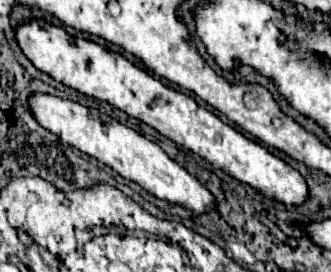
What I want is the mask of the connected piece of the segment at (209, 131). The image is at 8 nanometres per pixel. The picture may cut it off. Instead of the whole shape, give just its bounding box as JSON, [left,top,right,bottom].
[16,19,308,205]

